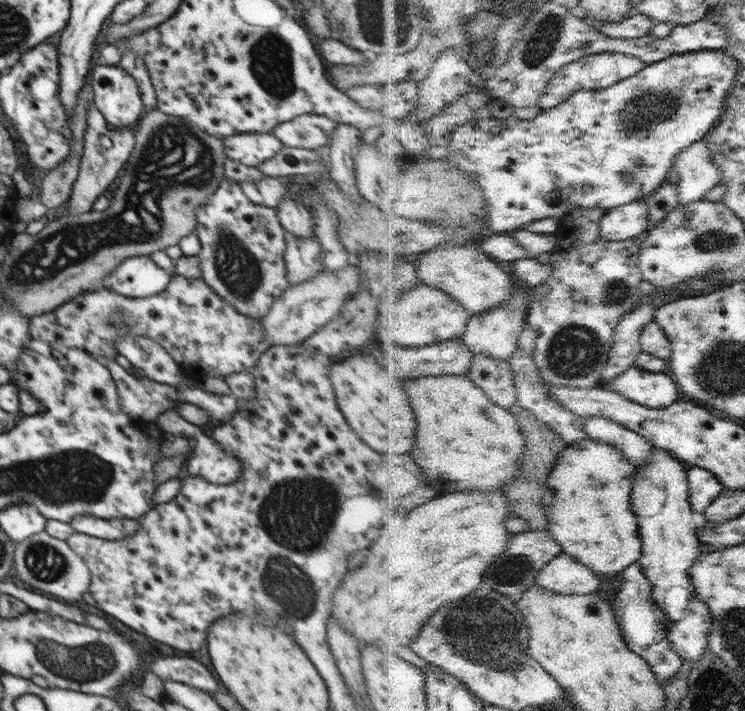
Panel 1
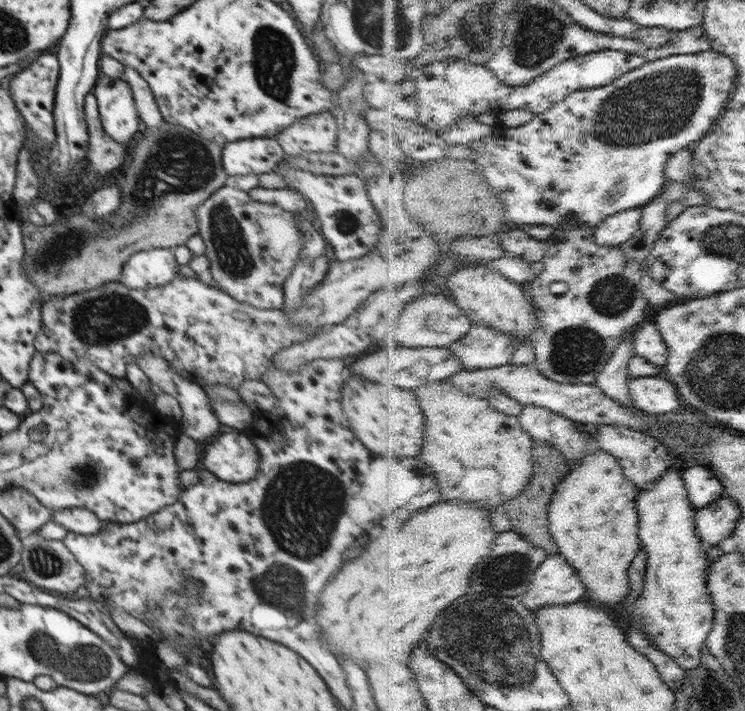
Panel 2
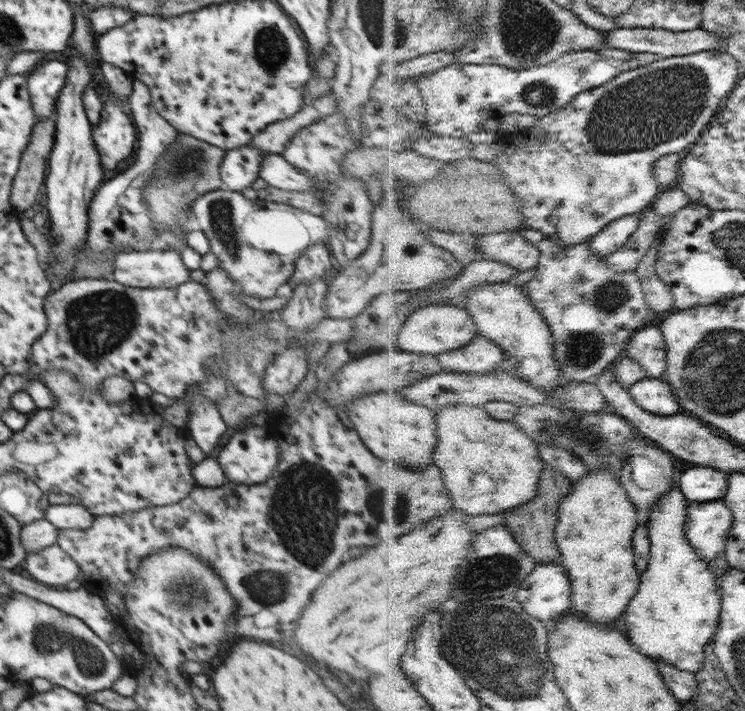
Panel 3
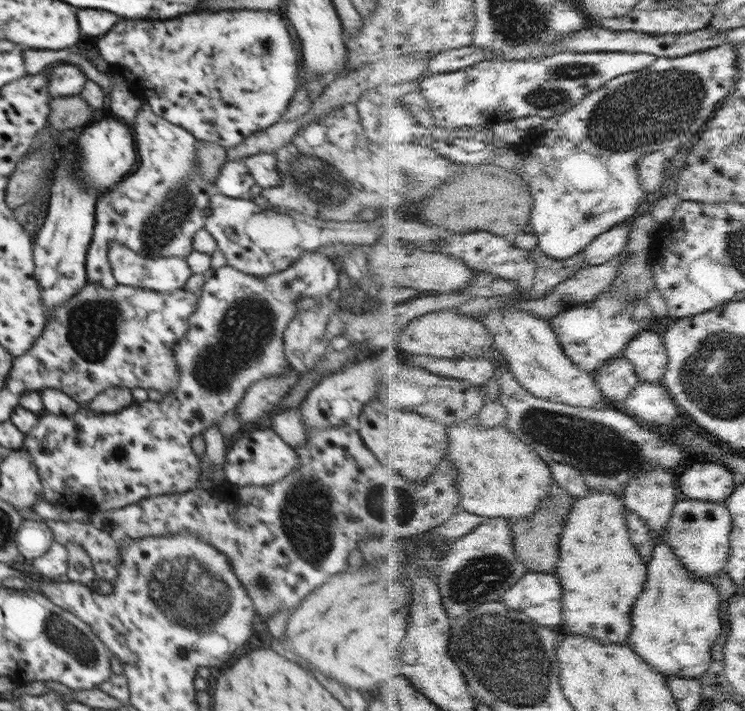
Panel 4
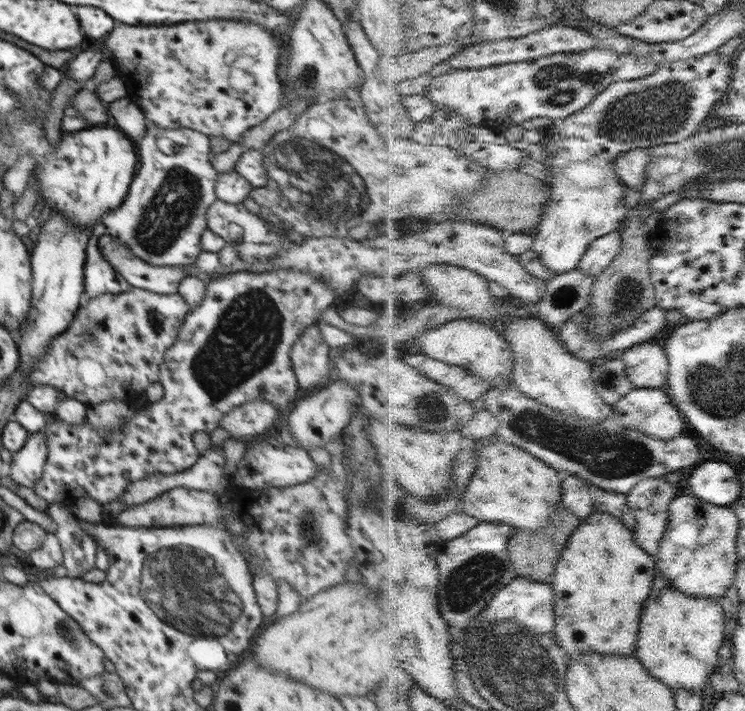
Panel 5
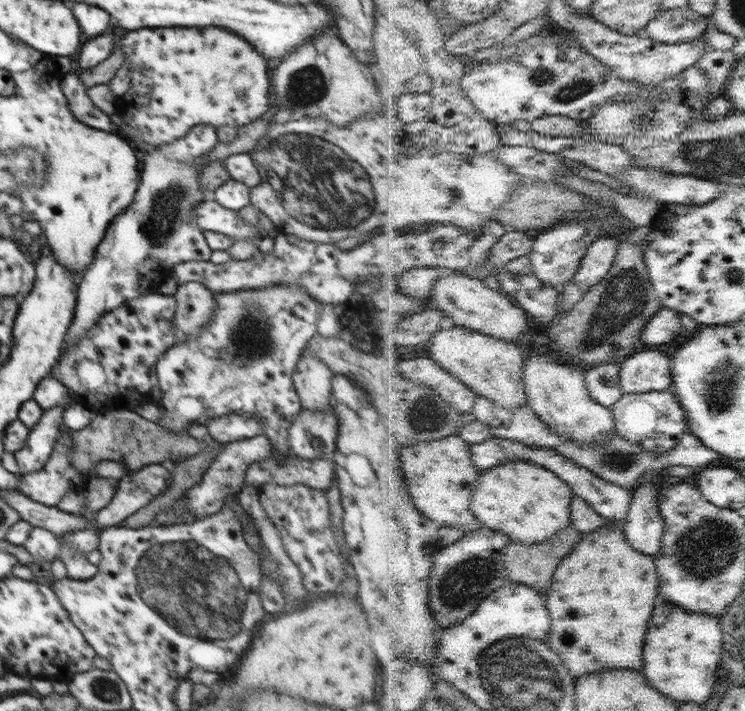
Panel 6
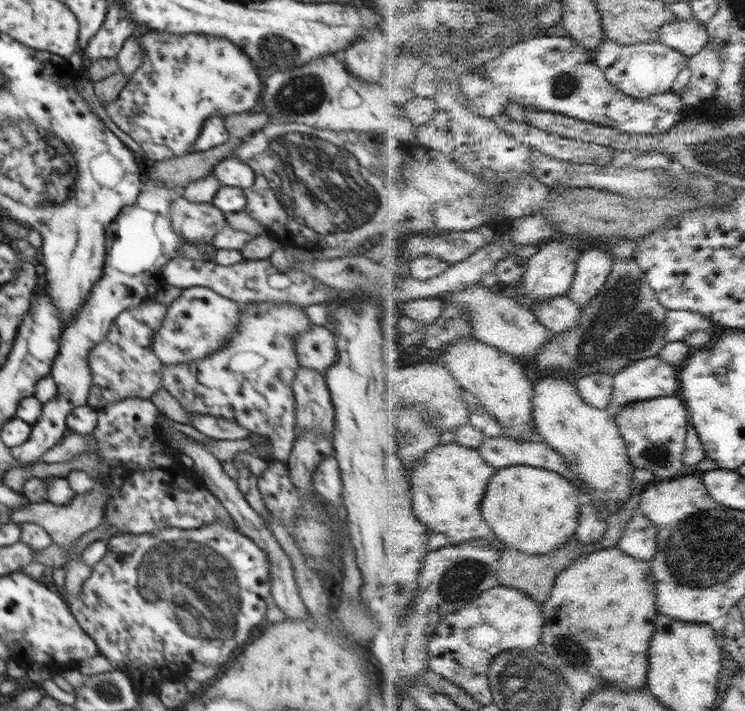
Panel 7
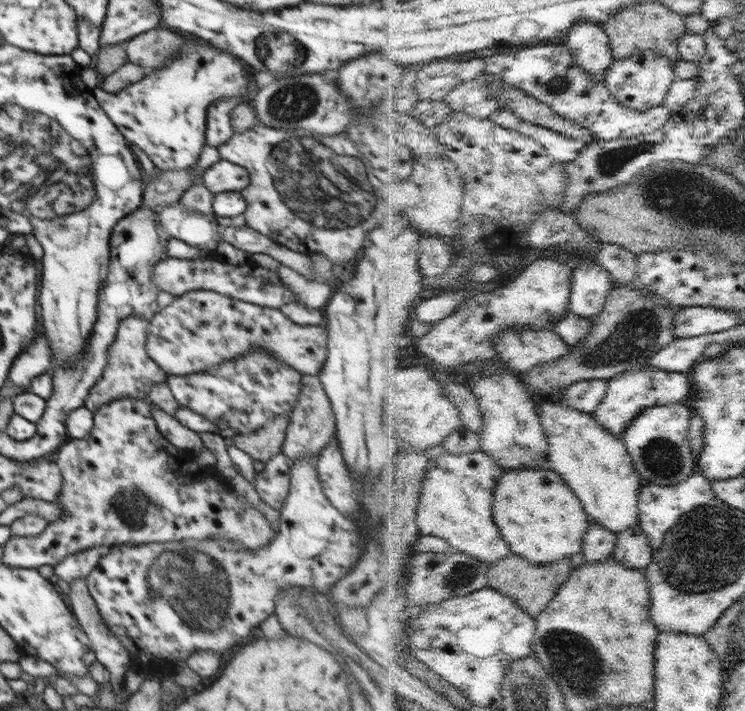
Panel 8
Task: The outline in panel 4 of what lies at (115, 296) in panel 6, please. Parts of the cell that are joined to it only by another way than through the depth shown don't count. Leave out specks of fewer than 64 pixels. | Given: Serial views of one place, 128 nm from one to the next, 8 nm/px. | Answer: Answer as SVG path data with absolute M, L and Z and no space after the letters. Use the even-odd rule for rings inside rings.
M146 102L142 103L132 130L140 164L132 174L128 173L127 176L124 176L113 190L105 192L98 198L95 205L92 242L86 255L85 265L88 282L99 284L104 288L116 288L119 285L107 260L107 244L111 240L117 240L120 244L124 243L124 246L131 248L140 256L148 258L177 256L185 259L193 251L195 234L205 228L210 196L216 191L214 184L201 177L197 165L197 139L190 132L156 116L146 105Z

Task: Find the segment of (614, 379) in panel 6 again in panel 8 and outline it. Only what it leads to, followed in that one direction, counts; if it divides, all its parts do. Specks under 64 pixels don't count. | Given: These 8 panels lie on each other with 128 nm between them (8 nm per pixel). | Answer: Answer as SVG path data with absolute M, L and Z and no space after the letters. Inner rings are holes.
M590 378L569 386L561 398L567 400L567 403L574 408L595 413L606 398L608 391L608 379Z

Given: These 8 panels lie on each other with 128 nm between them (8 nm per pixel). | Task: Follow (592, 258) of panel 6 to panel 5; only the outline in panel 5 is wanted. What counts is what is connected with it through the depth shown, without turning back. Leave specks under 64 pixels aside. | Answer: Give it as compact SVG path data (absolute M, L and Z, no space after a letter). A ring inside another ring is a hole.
M620 230L600 237L596 242L593 242L580 267L584 269L586 274L602 276L622 252L622 247L623 234L620 234Z

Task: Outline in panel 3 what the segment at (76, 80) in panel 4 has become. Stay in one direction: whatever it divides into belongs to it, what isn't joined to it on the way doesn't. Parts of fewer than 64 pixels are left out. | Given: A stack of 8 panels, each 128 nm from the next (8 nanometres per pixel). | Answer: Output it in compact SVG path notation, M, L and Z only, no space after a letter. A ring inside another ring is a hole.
M50 59L35 68L26 78L28 96L37 120L54 117L55 103L66 85L68 66L63 59Z

